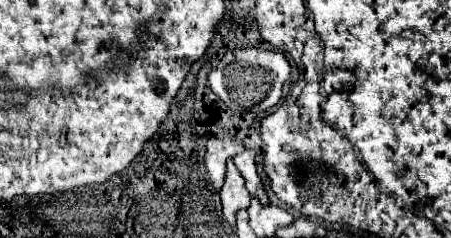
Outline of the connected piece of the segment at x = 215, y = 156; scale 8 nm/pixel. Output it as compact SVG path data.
M209 137L207 141L207 153L205 153L205 167L211 175L215 191L221 189L223 179L225 179L225 163L229 157L241 153L245 149L243 143L233 141L233 139L219 139L219 137Z

